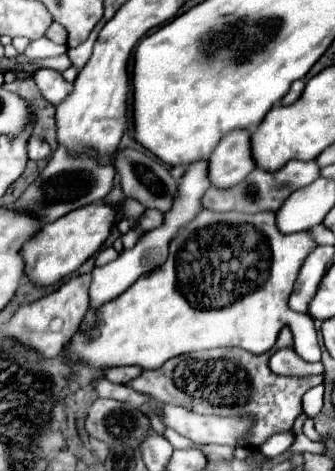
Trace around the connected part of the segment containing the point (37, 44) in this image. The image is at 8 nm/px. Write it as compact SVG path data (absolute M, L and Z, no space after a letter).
M39 38L35 42L31 42L27 46L27 50L23 52L29 60L39 60L39 58L53 58L53 56L61 56L67 52L67 46L59 46L55 42L51 42L49 38Z

